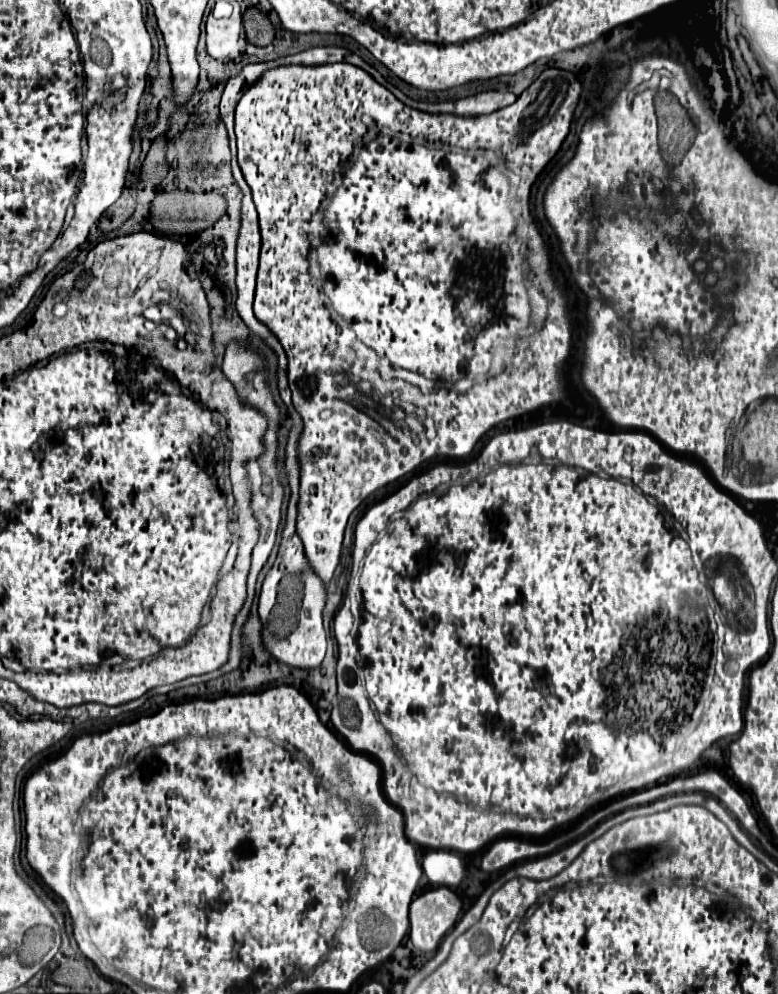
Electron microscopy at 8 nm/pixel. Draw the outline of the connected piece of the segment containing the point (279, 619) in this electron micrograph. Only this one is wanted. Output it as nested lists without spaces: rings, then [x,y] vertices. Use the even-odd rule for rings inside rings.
[[[294,505],[294,513],[292,511],[288,513],[286,527],[282,531],[278,557],[264,579],[260,601],[258,601],[258,617],[262,623],[264,647],[270,651],[270,655],[278,663],[310,671],[310,669],[320,667],[324,653],[326,653],[326,633],[322,627],[322,609],[324,609],[326,595],[322,589],[322,581],[308,567],[302,541],[298,535],[294,535],[294,523],[296,523],[296,505]],[[284,579],[292,583],[282,585]],[[282,589],[284,591],[292,589],[292,597],[290,595],[282,597]],[[294,593],[298,593],[298,599]]]

